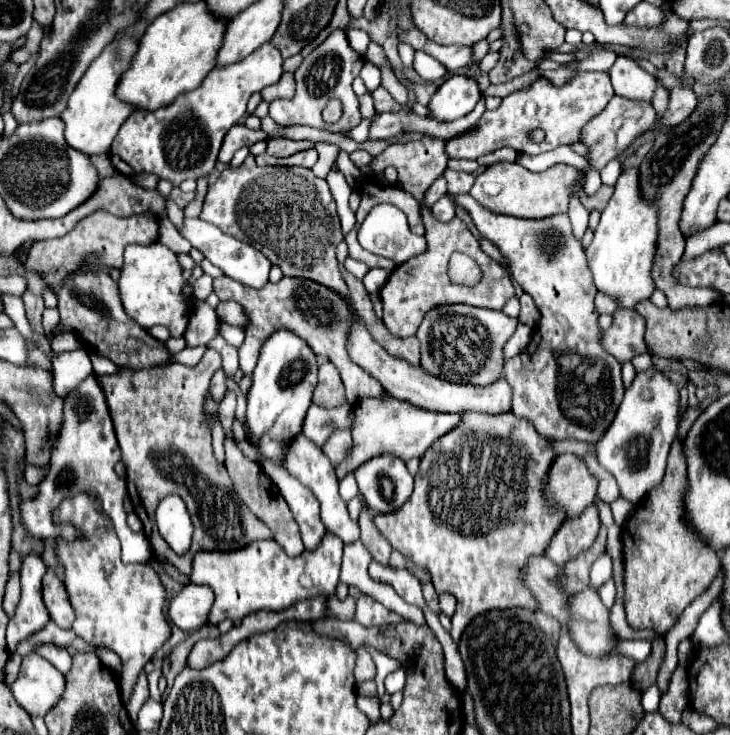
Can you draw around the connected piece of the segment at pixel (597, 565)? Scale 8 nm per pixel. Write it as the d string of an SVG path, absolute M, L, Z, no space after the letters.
M604 552L592 566L592 574L590 574L590 586L598 588L600 584L604 584L608 578L612 578L612 558L608 552Z

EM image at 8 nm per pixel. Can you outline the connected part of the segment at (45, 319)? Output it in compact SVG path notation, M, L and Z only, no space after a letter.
M46 308L46 310L44 310L44 316L42 316L42 328L44 328L46 338L52 336L52 328L54 328L58 322L60 322L58 310L56 310L56 308Z

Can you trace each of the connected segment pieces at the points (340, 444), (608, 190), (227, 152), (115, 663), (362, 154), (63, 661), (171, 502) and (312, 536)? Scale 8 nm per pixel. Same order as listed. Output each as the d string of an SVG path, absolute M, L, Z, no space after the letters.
M348 430L342 432L334 432L334 436L330 436L330 440L324 444L324 454L330 458L332 466L336 468L348 454L348 450L352 450L352 436Z
M602 186L594 196L586 196L584 192L580 192L580 200L582 200L582 204L588 208L588 210L594 210L594 208L598 208L598 210L602 210L606 204L608 204L608 200L610 200L610 196L612 196L612 186Z
M234 124L234 126L228 130L226 138L224 138L224 144L222 144L222 150L220 150L218 160L220 160L220 162L230 162L232 156L234 156L234 152L236 152L238 148L242 148L242 146L246 146L246 144L254 144L254 142L258 142L258 140L266 140L266 138L268 138L268 136L262 134L262 130L260 130L260 132L254 132L254 130L246 128L244 124Z
M100 646L100 648L98 648L98 658L102 660L102 664L104 664L104 666L112 668L116 676L120 676L120 674L122 674L122 660L120 660L120 656L118 656L116 652L112 652L112 650L108 650L108 648Z
M357 150L349 155L350 159L359 169L370 167L372 157L364 150Z
M46 644L46 648L36 648L40 656L46 656L62 674L66 674L72 668L72 656L66 648L54 648L54 644Z
M166 496L156 508L156 524L162 538L178 554L186 552L192 544L192 522L186 504L180 496Z
M262 462L262 468L266 474L270 474L270 478L274 480L276 488L282 492L284 500L288 502L294 520L300 526L300 534L302 534L302 542L306 548L316 548L318 540L322 540L326 528L318 516L320 508L318 508L318 500L316 496L304 486L300 484L294 476L290 476L286 470L280 470L270 464L270 462Z

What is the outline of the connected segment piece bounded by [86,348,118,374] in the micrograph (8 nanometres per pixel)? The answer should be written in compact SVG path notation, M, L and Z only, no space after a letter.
M90 348L86 352L88 352L90 360L92 360L92 366L94 366L94 372L96 374L116 374L118 372L118 366L114 366L110 360L102 358L102 354L96 354Z

